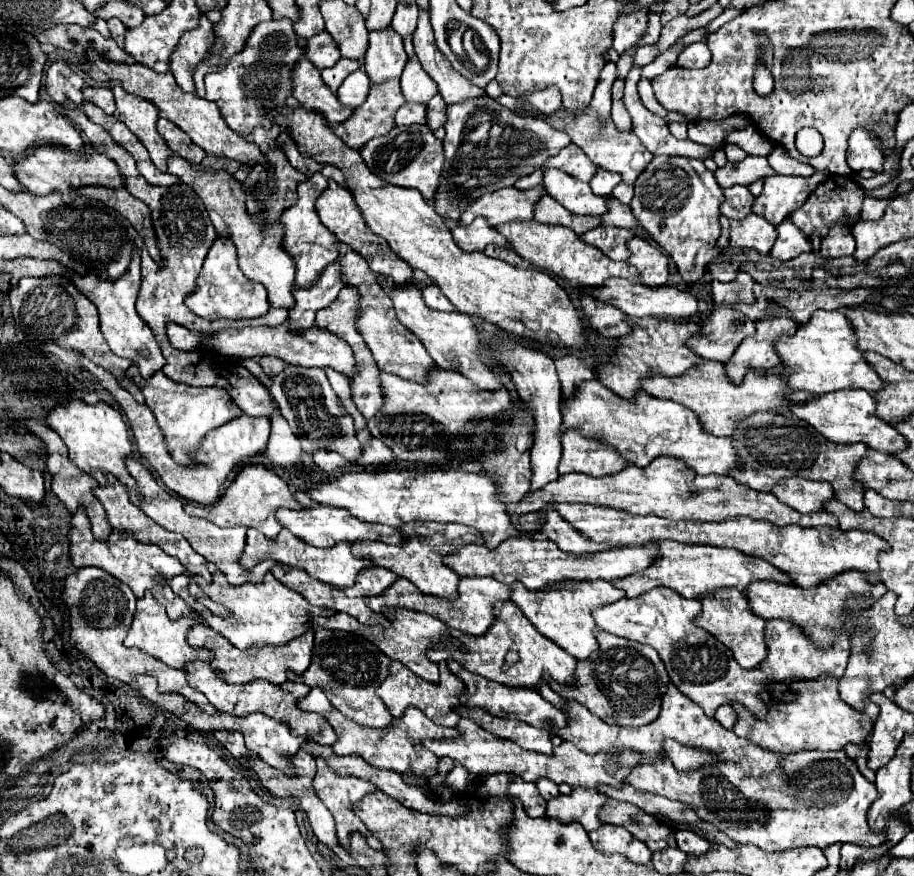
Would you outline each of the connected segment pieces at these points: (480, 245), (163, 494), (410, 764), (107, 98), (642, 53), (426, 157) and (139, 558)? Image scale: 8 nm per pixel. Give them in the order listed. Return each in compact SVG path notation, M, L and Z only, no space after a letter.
M477 217L471 225L451 227L451 235L453 235L457 247L461 247L467 253L483 251L489 243L507 245L507 239L481 217Z
M129 459L127 463L127 471L129 471L129 475L137 481L137 487L139 487L139 491L141 491L141 511L149 517L149 519L153 519L157 525L161 525L163 529L169 529L169 531L173 531L173 533L181 533L187 541L189 541L189 545L199 553L199 555L203 555L207 561L211 561L211 563L215 563L217 565L217 569L227 577L227 581L231 583L231 585L243 585L243 583L247 583L247 581L261 581L263 579L263 575L255 575L255 573L251 573L251 571L247 571L247 569L243 569L241 565L239 565L239 555L243 553L243 547L245 547L245 527L231 527L231 529L223 529L223 527L217 527L217 525L213 525L213 523L209 523L207 519L199 519L199 517L191 517L191 515L187 515L185 511L183 511L183 503L177 499L177 497L173 497L169 491L165 491L155 479L153 479L153 475L149 473L149 469L145 469L137 459Z
M313 687L309 691L307 697L299 699L297 701L299 707L303 711L315 711L319 715L323 715L329 725L335 729L337 733L337 741L333 745L333 751L337 755L351 755L351 753L359 753L367 763L371 763L373 767L379 767L379 769L389 769L389 771L397 771L397 773L405 773L405 771L413 771L415 775L421 775L425 779L433 777L437 773L437 757L427 751L423 747L423 739L443 739L443 737L453 737L457 735L455 729L451 727L441 727L441 725L435 725L433 721L429 721L425 717L423 711L419 709L413 709L413 707L407 707L405 709L405 715L401 715L401 719L393 719L393 723L385 729L373 729L373 727L365 727L365 725L359 725L351 719L347 719L341 711L337 711L329 699L325 697L325 693L317 687Z
M85 87L83 97L85 97L85 101L101 107L107 115L115 113L115 99L113 99L113 93L109 87Z
M645 45L645 47L639 47L637 53L635 53L635 65L647 65L647 63L651 63L657 55L659 55L657 45Z
M427 125L393 127L387 135L375 137L369 143L365 143L365 147L361 147L359 153L365 165L379 179L399 187L413 187L423 195L425 201L433 199L443 169L443 145L439 139L435 139L433 131Z
M81 507L71 515L71 523L69 523L69 555L71 555L71 563L75 567L99 567L99 569L105 569L107 573L117 577L121 583L129 585L131 591L135 593L135 597L139 597L139 599L143 597L145 591L151 591L153 597L165 607L165 613L169 615L169 619L179 619L179 617L191 613L191 607L179 595L175 595L171 591L171 587L165 583L165 579L163 579L163 577L171 579L175 575L185 573L185 567L181 567L181 563L177 559L169 557L157 545L145 545L145 543L133 539L131 531L113 529L105 541L95 539L91 529L89 529L89 519L87 519L87 515L85 515L85 511Z

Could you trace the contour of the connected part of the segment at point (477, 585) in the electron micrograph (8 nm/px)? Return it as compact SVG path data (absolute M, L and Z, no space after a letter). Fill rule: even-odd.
M399 577L397 583L393 583L393 595L377 595L377 597L369 597L367 605L375 611L381 611L381 607L405 607L411 611L419 611L419 613L429 613L437 619L441 619L447 627L459 629L463 633L469 635L483 635L495 615L493 615L493 605L499 599L509 599L509 587L495 581L495 579L487 579L487 577L461 577L461 583L457 587L459 597L457 599L441 599L441 597L433 597L433 595L423 595L413 583L409 583L405 577Z

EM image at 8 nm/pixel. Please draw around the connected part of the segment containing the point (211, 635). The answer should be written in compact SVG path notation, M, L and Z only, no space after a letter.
M197 623L187 631L187 643L191 647L205 647L213 653L211 667L215 673L219 673L227 683L249 683L253 679L267 679L275 685L281 685L287 681L287 669L295 673L303 673L309 663L311 663L311 653L313 653L313 635L315 631L309 629L305 635L293 639L293 643L285 643L285 647L263 647L261 651L241 651L233 647L225 637L217 635L211 627Z

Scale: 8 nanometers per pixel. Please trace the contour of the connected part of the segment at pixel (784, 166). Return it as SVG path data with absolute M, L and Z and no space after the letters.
M781 147L773 149L773 155L769 155L771 167L781 175L797 175L797 177L810 177L814 173L813 167L799 161L795 161L787 151Z

